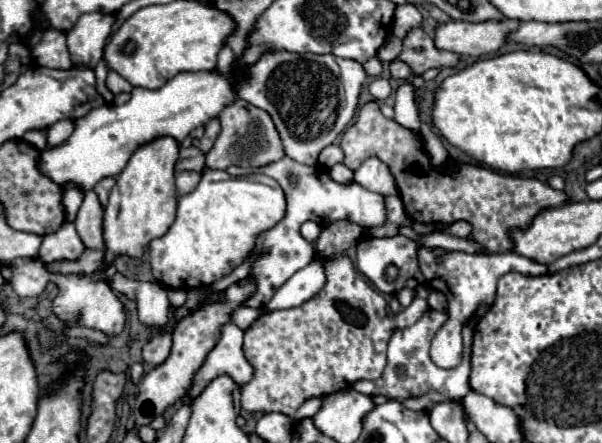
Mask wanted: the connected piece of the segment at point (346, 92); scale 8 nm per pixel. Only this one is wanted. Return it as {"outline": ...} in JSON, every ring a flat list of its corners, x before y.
{"outline":[[266,53,248,69,248,79,236,87,236,95,272,117,286,155,298,163,316,165,320,149,332,145,352,121,364,81,360,63,336,55]]}

